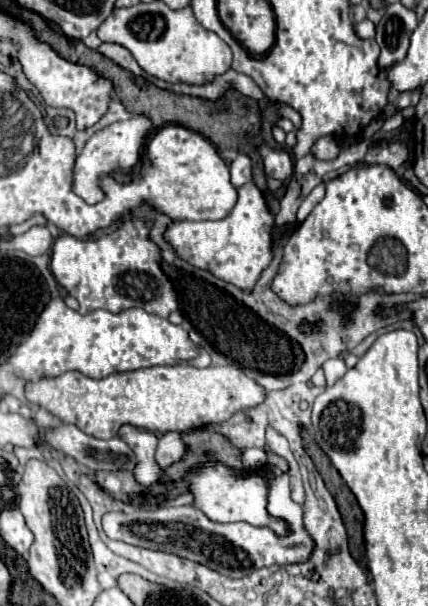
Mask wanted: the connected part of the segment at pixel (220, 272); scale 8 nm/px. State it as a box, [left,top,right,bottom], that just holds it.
[165,183,271,291]

